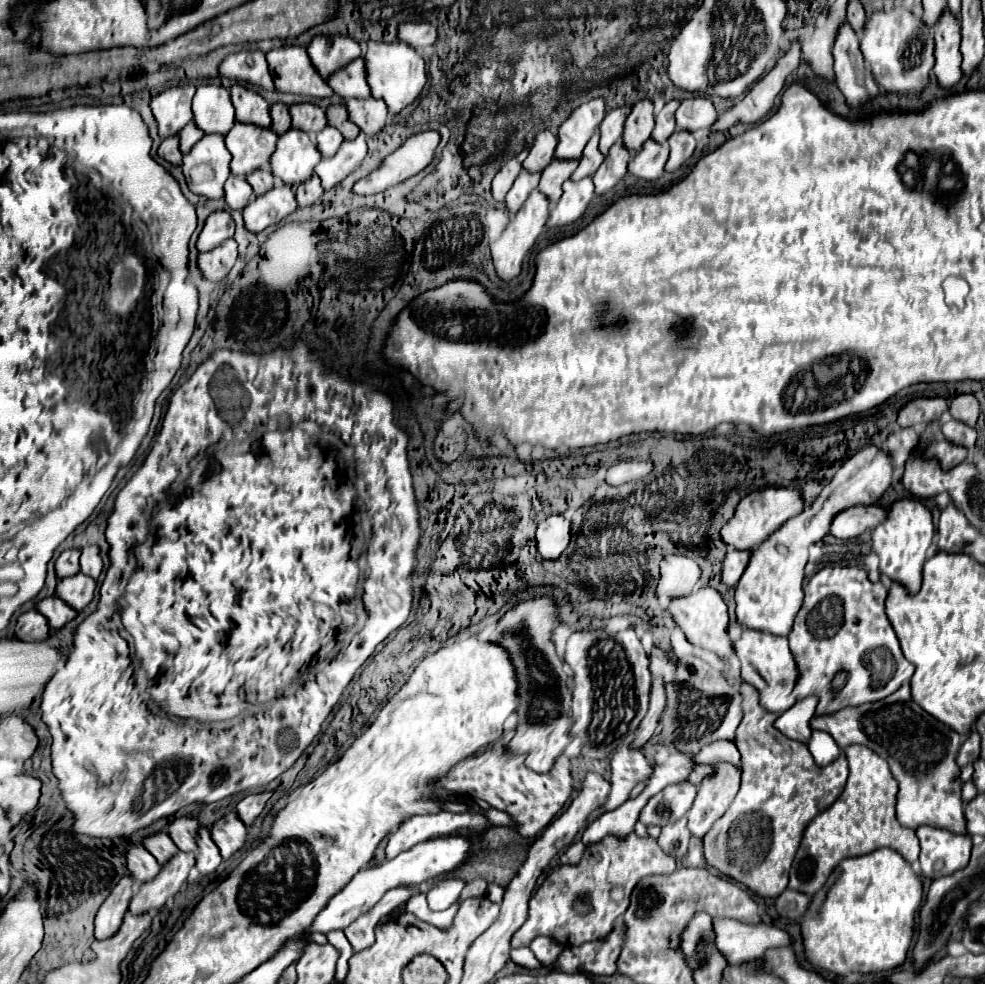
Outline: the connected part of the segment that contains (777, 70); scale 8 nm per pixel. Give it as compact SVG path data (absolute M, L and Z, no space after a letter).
M793 42L793 46L787 50L787 54L783 58L779 58L779 62L773 66L773 70L767 72L739 104L735 104L731 110L721 114L717 118L717 124L711 128L727 130L739 122L751 124L751 122L761 120L773 108L775 96L783 90L785 78L799 66L799 62L801 62L801 44Z

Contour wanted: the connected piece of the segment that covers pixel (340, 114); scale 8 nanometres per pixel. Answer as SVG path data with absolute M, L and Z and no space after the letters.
M345 104L329 106L327 108L327 120L329 120L329 126L335 126L343 134L345 140L353 140L359 136L359 128L349 120Z

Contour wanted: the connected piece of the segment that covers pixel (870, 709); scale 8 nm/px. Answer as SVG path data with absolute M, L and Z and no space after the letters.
M903 684L903 688L899 688L897 694L887 696L887 700L813 716L811 728L831 734L839 748L863 744L887 760L893 778L899 782L897 820L901 826L911 830L917 830L919 826L935 826L953 834L967 834L959 766L955 762L963 738L923 712L923 708L913 702L909 684Z

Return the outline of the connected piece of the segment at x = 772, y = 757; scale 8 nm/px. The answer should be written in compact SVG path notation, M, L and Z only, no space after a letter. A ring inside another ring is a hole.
M741 680L739 692L743 696L743 720L735 744L741 752L741 788L729 810L705 834L703 854L709 866L745 884L753 894L777 898L787 888L789 868L805 826L841 796L849 770L845 754L827 766L817 766L807 744L789 740L773 726L779 714L761 708L759 692L751 684Z

